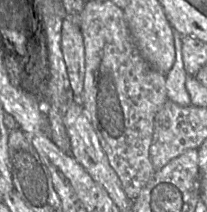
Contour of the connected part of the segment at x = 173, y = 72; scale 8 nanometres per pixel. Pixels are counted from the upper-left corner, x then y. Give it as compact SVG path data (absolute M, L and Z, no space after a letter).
M173 30L175 40L176 58L175 62L166 75L167 97L172 102L180 106L188 106L190 97L186 89L186 79L188 77L182 58L182 39L183 35Z

